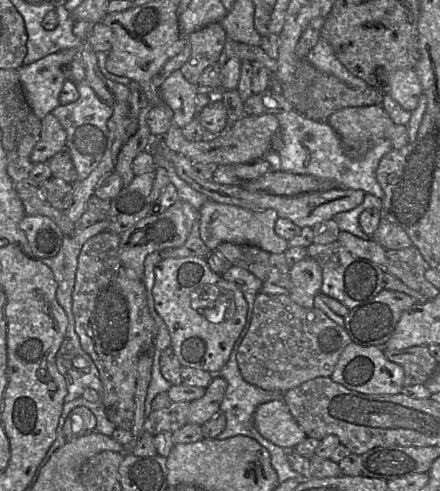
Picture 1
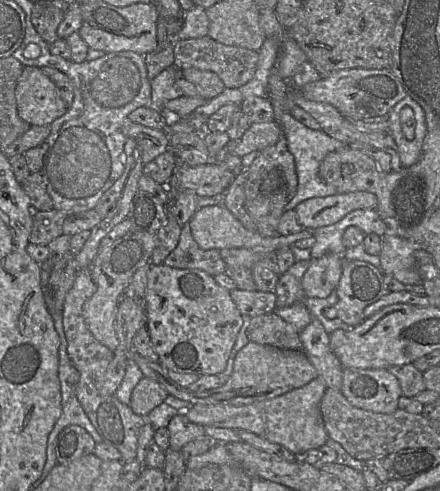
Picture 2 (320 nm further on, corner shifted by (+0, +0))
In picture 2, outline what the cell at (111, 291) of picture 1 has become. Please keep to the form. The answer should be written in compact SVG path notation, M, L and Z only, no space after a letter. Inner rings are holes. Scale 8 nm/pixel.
M90 269L78 270L74 284L65 297L63 307L63 328L67 340L67 353L80 373L80 379L75 386L78 401L102 441L111 444L121 453L120 461L124 464L137 458L138 438L146 424L146 417L135 414L129 405L120 402L115 395L101 395L101 387L107 368L113 360L114 351L101 344L92 335L83 318L83 306L96 290L97 287L91 278Z

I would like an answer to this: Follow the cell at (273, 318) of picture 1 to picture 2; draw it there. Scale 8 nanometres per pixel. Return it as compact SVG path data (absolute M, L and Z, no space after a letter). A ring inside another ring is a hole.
M275 312L252 317L247 330L250 342L279 349L303 350L300 332Z

